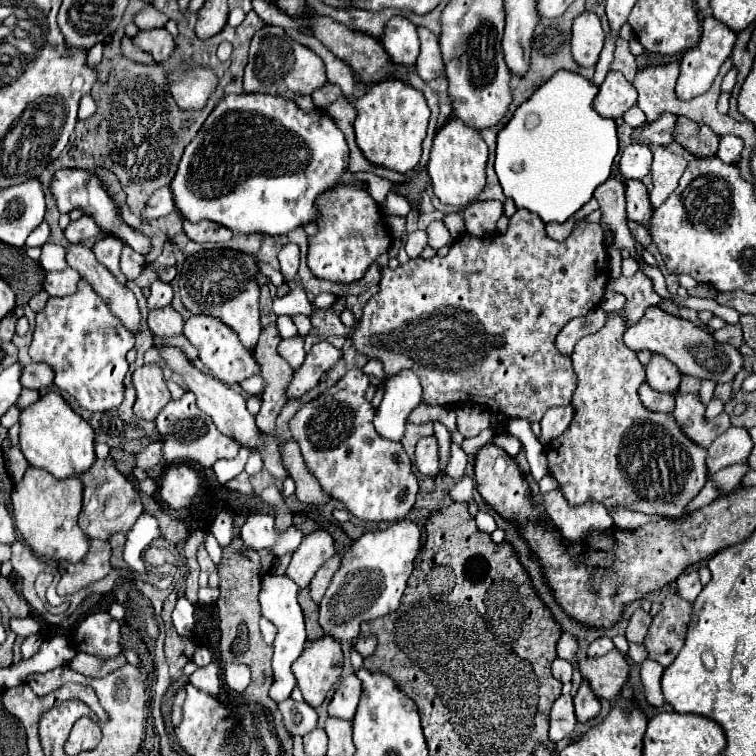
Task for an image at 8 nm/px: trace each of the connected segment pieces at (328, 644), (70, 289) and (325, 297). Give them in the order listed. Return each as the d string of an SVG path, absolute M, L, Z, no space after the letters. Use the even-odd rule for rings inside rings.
M330 635L310 641L302 651L292 671L308 705L318 707L326 699L326 693L342 673L342 661L340 643Z
M64 269L64 271L56 271L56 273L48 273L46 275L46 291L50 297L68 297L74 295L78 291L78 281L80 275L74 269Z
M320 293L318 297L314 297L312 305L314 305L316 309L330 309L334 301L336 301L336 295L334 295L334 293Z

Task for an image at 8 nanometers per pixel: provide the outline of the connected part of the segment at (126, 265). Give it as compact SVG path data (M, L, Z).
M124 247L122 251L122 259L120 259L120 267L122 267L122 273L126 275L128 281L134 281L142 269L144 269L144 257L140 253L136 253L132 247Z

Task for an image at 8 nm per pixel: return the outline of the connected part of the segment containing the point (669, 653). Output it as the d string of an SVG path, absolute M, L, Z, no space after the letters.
M678 591L666 595L662 601L662 609L658 615L654 615L648 635L644 639L648 657L668 667L680 653L680 647L684 645L690 621L692 601L682 599Z

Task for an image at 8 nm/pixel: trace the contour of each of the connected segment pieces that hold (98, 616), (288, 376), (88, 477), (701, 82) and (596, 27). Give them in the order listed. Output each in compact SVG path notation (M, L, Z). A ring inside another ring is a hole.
M92 613L76 629L72 645L76 651L84 651L100 659L112 659L122 651L120 623L108 613Z
M266 327L266 329L262 329L262 335L254 349L256 363L260 367L258 375L264 379L262 407L260 407L260 413L256 415L256 425L266 433L274 431L274 419L276 419L280 407L288 399L286 389L294 375L294 369L278 353L280 339L282 337L276 327Z
M96 459L94 467L86 475L82 475L80 481L84 485L84 505L78 517L82 531L90 539L110 539L114 533L126 535L144 511L134 483L116 469L116 463L112 459Z
M714 17L704 19L704 23L702 23L702 39L700 39L698 47L684 53L684 57L680 61L680 75L678 75L678 81L676 81L678 99L692 99L692 97L698 97L698 95L702 95L704 91L710 89L710 85L716 79L722 63L732 53L734 41L736 41L736 33L730 31L724 23L720 23Z
M584 11L572 23L572 59L580 67L594 67L604 47L604 31L594 13Z

